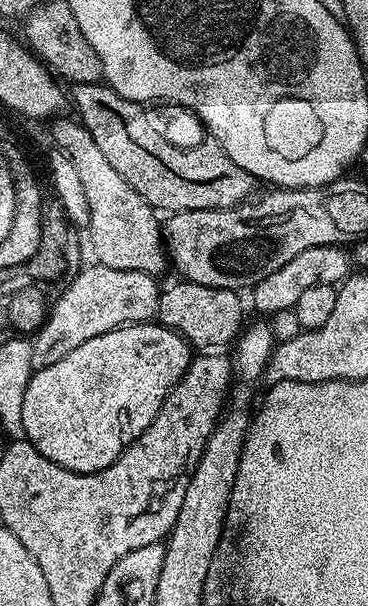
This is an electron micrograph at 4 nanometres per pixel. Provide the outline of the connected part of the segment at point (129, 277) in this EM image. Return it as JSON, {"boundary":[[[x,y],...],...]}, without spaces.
{"boundary":[[[97,262],[91,265],[91,268],[82,268],[66,284],[71,283],[63,290],[62,297],[53,301],[46,320],[33,337],[32,366],[36,370],[60,362],[64,354],[76,350],[76,346],[88,342],[88,338],[100,338],[100,334],[125,328],[128,324],[144,324],[157,317],[160,284],[151,273],[112,270]]]}

